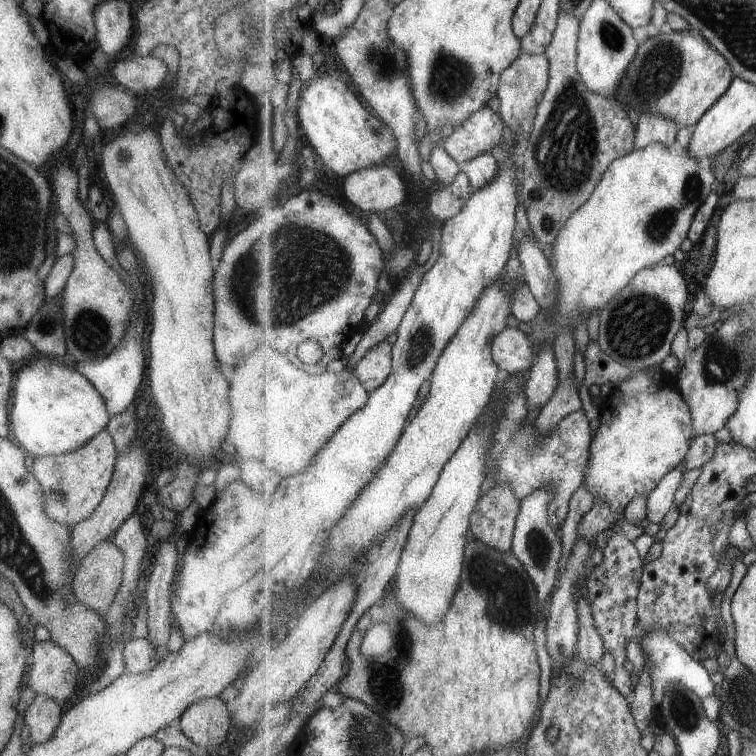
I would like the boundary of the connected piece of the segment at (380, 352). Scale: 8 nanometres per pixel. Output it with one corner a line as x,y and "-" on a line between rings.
388,341
381,342
372,348
366,358
358,364
357,372
366,385
366,388
373,394
392,376
394,362
393,345

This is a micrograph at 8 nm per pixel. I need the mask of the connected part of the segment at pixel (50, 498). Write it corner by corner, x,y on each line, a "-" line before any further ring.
107,428
100,430
82,448
58,456
36,456
33,474
44,490
44,512
50,520
73,527
92,516
112,480
118,451

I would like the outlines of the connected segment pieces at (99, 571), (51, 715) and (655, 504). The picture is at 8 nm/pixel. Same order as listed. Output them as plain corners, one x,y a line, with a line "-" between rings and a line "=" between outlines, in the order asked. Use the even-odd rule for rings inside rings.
112,540
100,542
76,572
76,600
104,617
120,590
124,561
124,554
=
36,694
24,712
24,722
36,743
50,740
54,736
63,712
63,706
58,701
46,695
=
682,464
674,472
670,472
670,474
662,480
662,484
654,490
654,494
649,498
648,516
651,522
664,522
664,518
668,516
668,512
670,512
675,505
676,492
680,490
680,486
682,486
682,482
684,482
684,474
687,472
688,470
685,471

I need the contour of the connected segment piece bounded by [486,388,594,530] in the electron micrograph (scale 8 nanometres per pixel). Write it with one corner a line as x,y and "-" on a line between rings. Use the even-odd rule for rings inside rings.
522,388
508,400
506,414
496,424
496,434
492,440
492,448
488,454
488,478
495,486
510,484
518,496
524,501
530,494
540,488
554,490
554,500
548,504
548,516
556,530
561,529
570,512
572,496
584,486
592,455
592,430
586,412
573,412
556,428
554,434
544,436
536,425
528,425
528,398

